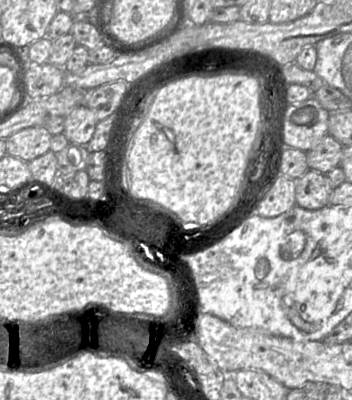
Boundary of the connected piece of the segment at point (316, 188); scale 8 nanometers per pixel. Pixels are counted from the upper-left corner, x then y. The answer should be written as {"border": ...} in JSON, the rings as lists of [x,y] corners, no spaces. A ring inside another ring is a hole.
{"border":[[[309,169],[296,181],[296,205],[318,210],[329,205],[334,188],[325,174]]]}

